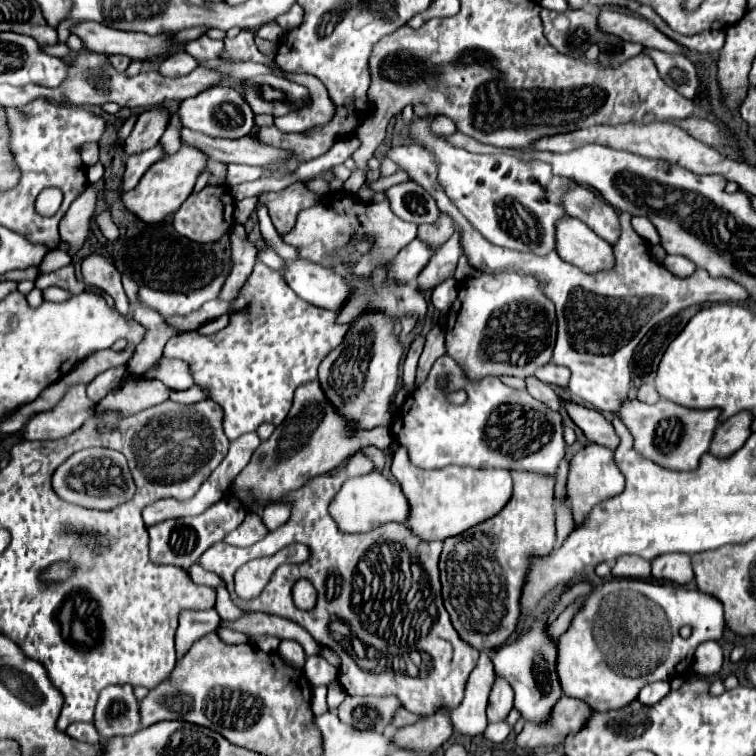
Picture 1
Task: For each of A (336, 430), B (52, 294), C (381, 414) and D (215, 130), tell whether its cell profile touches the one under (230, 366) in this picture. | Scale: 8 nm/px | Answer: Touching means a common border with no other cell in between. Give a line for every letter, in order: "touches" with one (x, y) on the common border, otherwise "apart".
A: touches (293, 399)
B: apart
C: touches (331, 350)
D: apart

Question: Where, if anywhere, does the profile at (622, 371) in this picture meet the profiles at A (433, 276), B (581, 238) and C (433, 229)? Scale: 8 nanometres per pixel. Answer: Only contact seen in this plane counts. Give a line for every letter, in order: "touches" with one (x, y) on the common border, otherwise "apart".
A: touches (461, 240)
B: touches (581, 268)
C: touches (450, 216)

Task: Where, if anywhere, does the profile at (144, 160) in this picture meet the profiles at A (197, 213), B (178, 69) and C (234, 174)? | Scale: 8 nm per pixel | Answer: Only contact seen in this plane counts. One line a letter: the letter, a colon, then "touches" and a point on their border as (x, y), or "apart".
A: apart
B: apart
C: apart

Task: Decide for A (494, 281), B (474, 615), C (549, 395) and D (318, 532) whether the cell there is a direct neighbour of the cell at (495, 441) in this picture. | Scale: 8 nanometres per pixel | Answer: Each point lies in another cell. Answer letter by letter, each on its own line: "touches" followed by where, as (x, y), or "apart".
A: touches (466, 373)
B: touches (532, 472)
C: touches (540, 400)
D: apart

